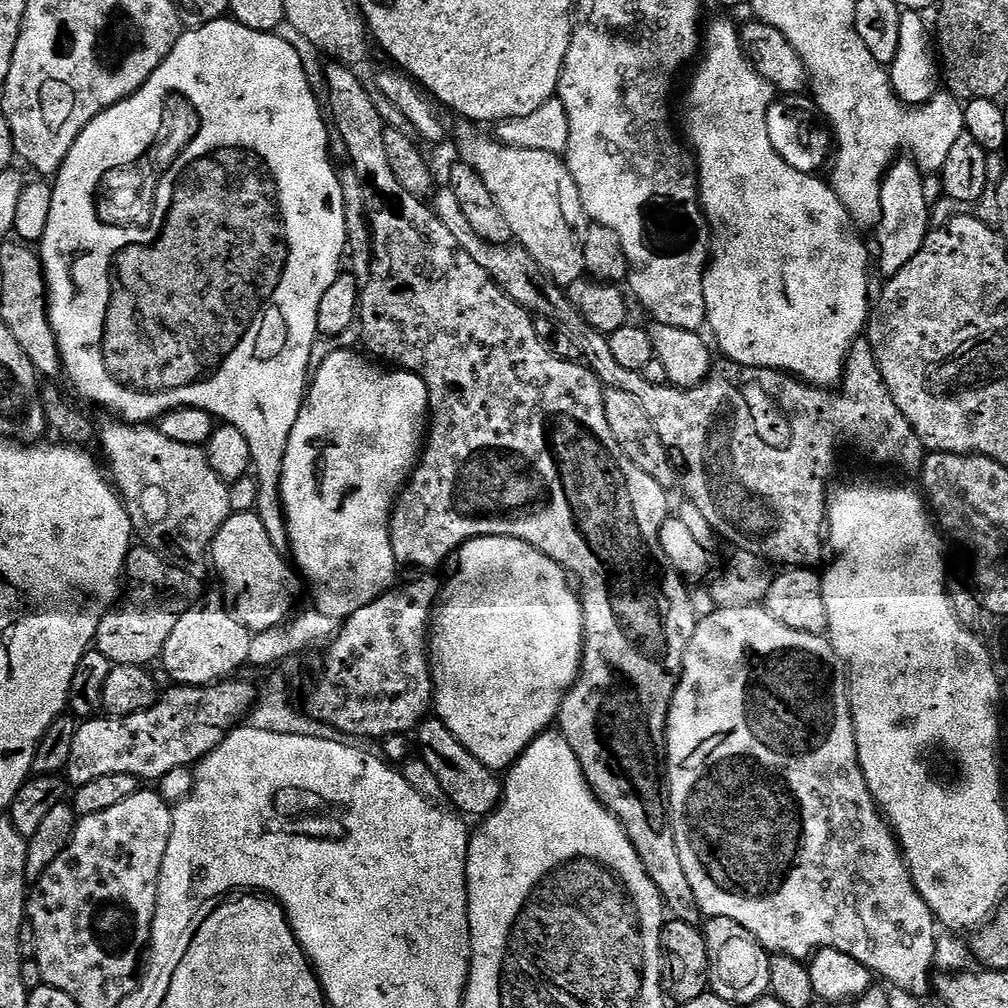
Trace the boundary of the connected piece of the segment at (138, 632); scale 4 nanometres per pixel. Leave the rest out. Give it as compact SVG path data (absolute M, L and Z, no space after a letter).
M133 547L128 554L126 565L126 591L116 607L110 609L102 618L96 631L95 651L106 654L106 658L113 666L117 664L148 666L151 665L151 660L159 661L164 655L166 638L170 638L178 618L182 618L182 614L186 614L186 610L197 603L196 584L198 584L197 577L185 572L179 563L169 560L167 556L161 556L153 548Z

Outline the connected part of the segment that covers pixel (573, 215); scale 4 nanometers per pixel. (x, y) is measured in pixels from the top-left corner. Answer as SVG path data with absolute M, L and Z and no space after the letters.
M472 122L457 126L459 159L469 164L486 182L486 190L494 194L506 222L510 222L515 243L521 244L557 284L567 286L581 279L586 272L584 234L590 221L567 163L557 153L510 146L476 128Z

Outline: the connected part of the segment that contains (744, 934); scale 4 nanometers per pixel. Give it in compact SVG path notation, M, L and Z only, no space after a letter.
M710 916L703 921L702 931L706 938L710 988L718 998L734 1006L750 1006L770 992L770 953L762 947L758 938L746 930L734 918Z

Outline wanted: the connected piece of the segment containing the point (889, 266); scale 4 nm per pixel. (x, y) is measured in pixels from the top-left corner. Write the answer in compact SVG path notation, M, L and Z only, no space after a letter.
M900 158L888 169L880 183L882 214L874 235L880 243L880 272L884 278L890 278L906 266L922 250L924 239L928 237L928 192L924 189L925 173L920 171L916 161L911 158Z

